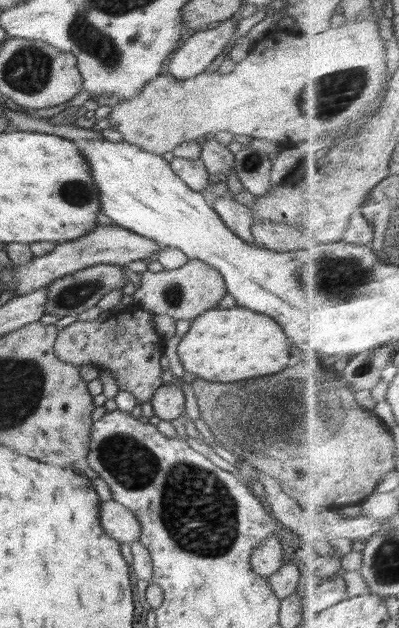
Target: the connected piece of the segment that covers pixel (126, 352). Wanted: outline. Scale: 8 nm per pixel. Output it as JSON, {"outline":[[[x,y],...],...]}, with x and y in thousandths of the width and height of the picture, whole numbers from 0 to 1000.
{"outline":[[[328,489],[281,500],[276,511],[195,510],[153,524],[135,548],[138,567],[158,576],[193,584],[231,580],[253,589],[271,589],[298,621],[316,621],[346,642],[373,640],[386,624],[406,613],[406,588],[398,581],[409,565],[411,540],[383,522],[386,500],[368,492]]]}

